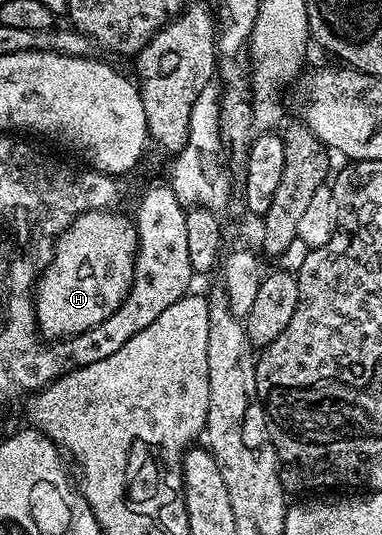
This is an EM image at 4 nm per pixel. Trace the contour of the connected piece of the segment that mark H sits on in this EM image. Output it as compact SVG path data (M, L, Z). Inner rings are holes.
M117 209L84 211L66 230L58 236L53 249L53 259L41 273L33 292L33 309L37 317L40 334L46 340L67 339L90 331L99 325L127 297L129 286L133 284L133 260L137 253L137 224L132 218L120 215Z

